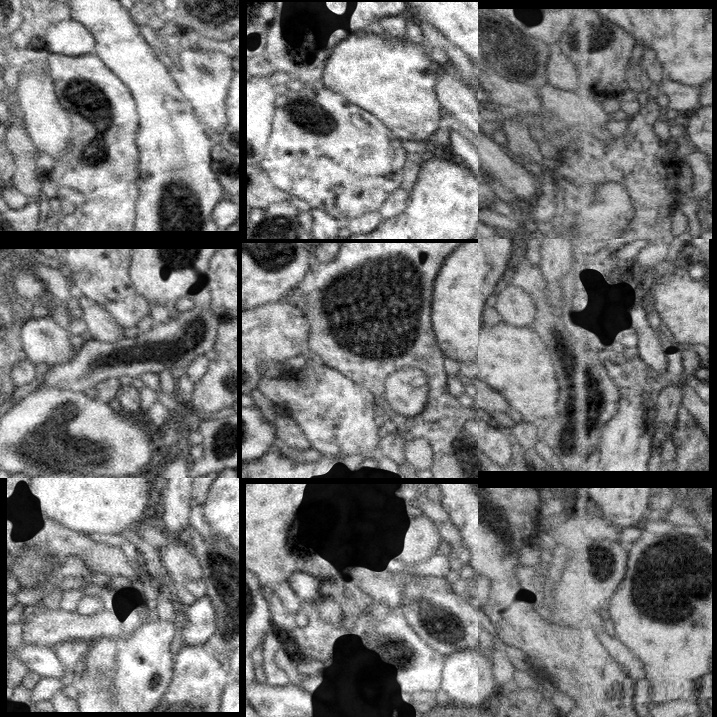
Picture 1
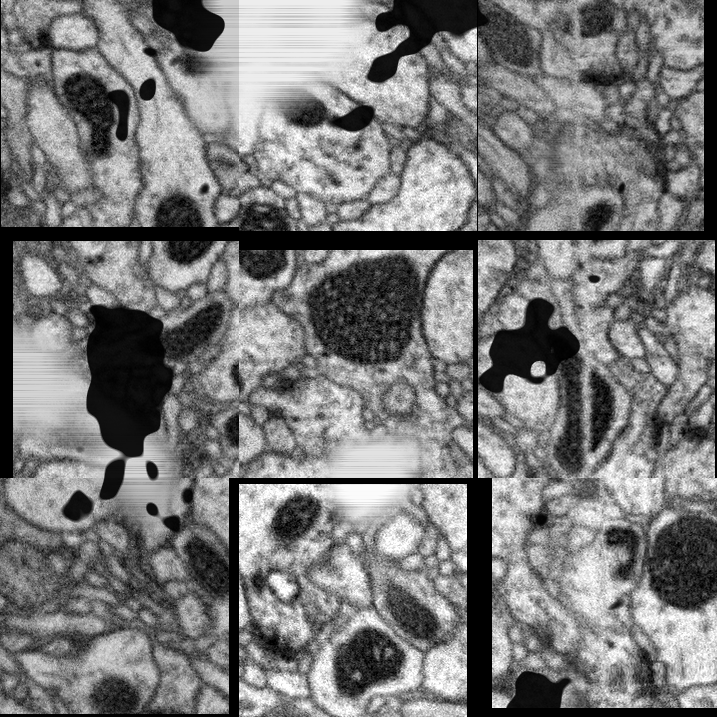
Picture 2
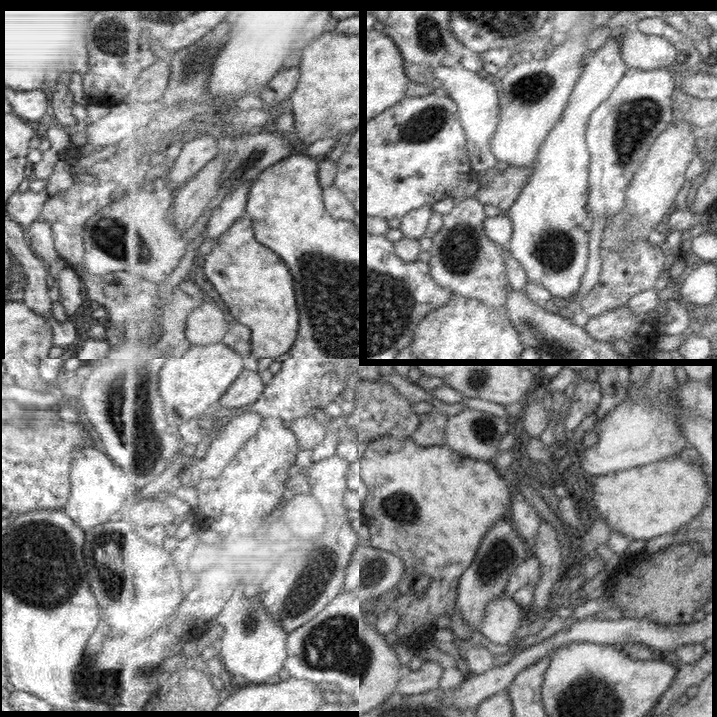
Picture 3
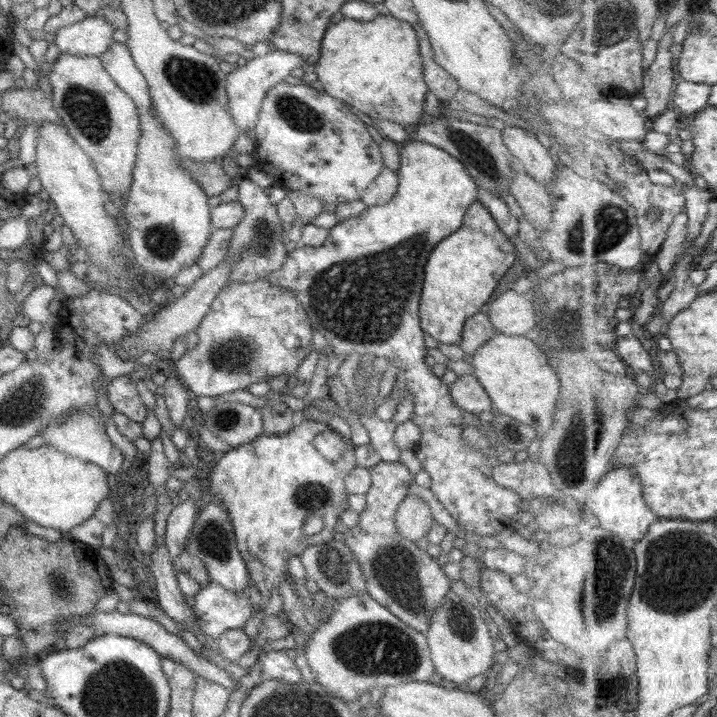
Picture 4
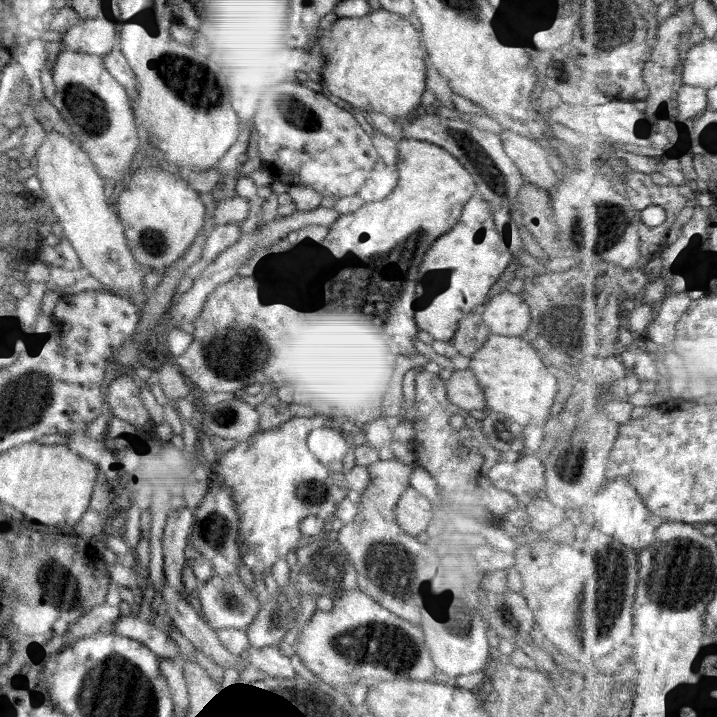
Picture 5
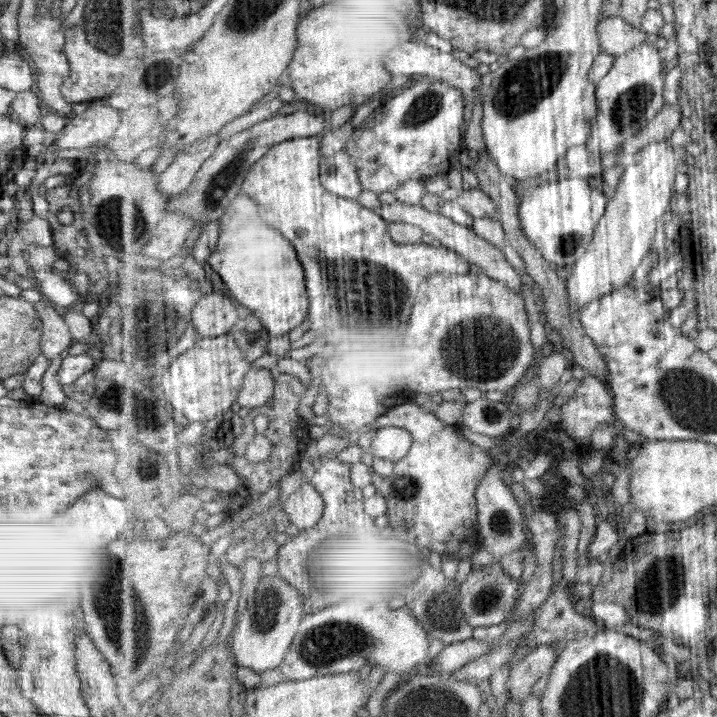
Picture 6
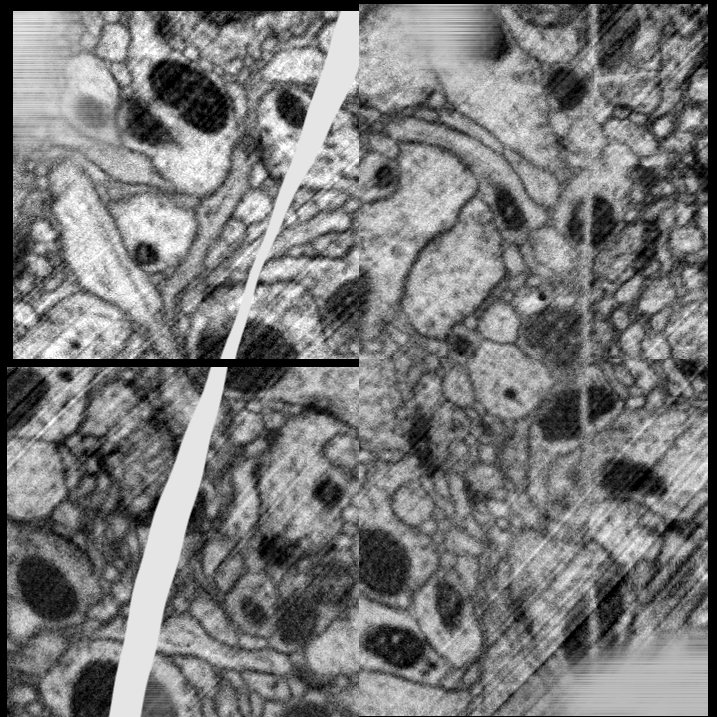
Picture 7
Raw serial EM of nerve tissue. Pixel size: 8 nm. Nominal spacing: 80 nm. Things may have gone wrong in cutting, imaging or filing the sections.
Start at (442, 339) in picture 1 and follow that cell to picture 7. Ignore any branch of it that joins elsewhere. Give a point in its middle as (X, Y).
(456, 272)

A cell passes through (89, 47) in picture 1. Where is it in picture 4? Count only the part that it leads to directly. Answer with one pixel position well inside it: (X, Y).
(90, 38)

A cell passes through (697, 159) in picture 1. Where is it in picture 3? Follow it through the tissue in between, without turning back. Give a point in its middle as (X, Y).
(23, 208)

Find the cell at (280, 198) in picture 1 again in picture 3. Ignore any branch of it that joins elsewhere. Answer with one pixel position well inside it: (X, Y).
(503, 191)

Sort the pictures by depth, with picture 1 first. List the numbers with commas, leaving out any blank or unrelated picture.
1, 2, 3, 4, 5, 6, 7

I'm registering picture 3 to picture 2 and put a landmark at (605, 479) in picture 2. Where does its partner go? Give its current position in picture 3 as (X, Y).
(125, 481)

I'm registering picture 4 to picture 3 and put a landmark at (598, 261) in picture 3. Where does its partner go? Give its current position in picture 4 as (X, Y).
(126, 250)

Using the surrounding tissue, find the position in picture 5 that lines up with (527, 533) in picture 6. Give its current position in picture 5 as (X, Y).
(189, 533)

